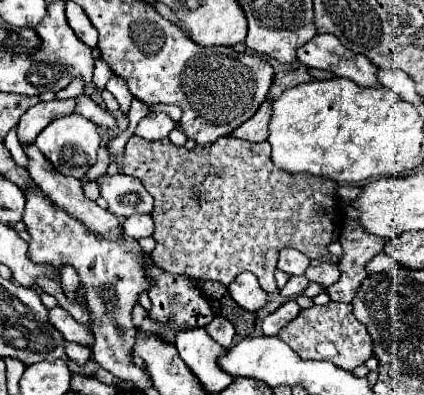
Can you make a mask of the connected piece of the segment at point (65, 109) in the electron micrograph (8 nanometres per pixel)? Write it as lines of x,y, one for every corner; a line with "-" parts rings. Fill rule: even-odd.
53,99
49,103
37,103
33,105
19,121
19,127
17,127
17,135
19,135
19,141
23,145
29,145
35,141
35,137
57,117
63,117
63,115
71,115
75,113
75,99
65,99
65,101
59,101
59,99

